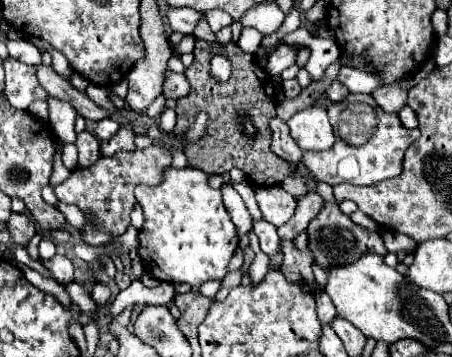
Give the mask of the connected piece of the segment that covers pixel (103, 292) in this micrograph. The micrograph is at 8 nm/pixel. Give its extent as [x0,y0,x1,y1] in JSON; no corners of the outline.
[91,284,111,308]

